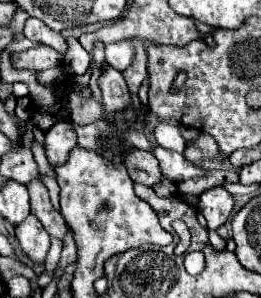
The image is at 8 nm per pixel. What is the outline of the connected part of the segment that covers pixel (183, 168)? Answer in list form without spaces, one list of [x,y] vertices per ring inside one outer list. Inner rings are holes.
[[[156,145],[152,153],[154,153],[154,157],[158,159],[160,169],[162,169],[162,173],[164,173],[168,179],[184,181],[184,179],[192,179],[192,177],[198,177],[198,175],[204,175],[204,173],[206,173],[204,169],[192,171],[192,167],[188,167],[188,161],[184,161],[180,153],[170,151],[170,149],[166,149],[166,147]]]

